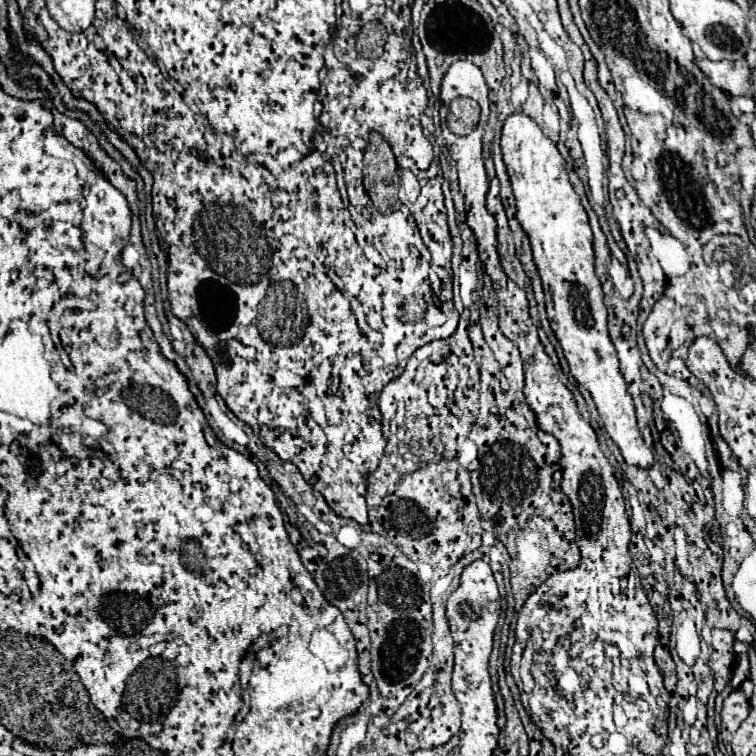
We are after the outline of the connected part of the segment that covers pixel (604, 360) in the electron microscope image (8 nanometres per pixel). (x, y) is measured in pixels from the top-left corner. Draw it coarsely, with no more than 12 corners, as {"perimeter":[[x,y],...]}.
{"perimeter":[[525,114],[501,150],[547,316],[625,462],[647,470],[587,212]]}

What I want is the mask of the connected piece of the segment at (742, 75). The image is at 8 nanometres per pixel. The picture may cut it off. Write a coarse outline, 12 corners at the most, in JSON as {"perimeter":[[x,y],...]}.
{"perimeter":[[747,60],[697,66],[713,86],[731,96],[751,98]]}

